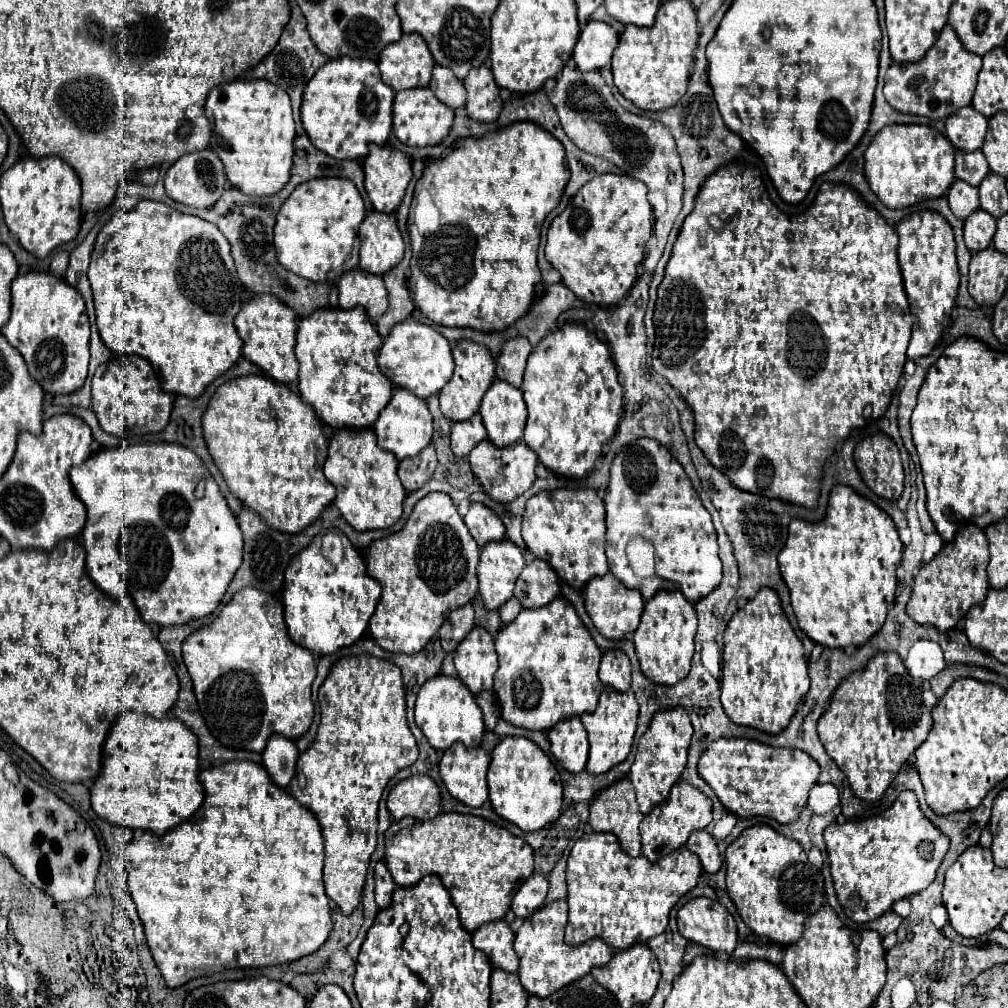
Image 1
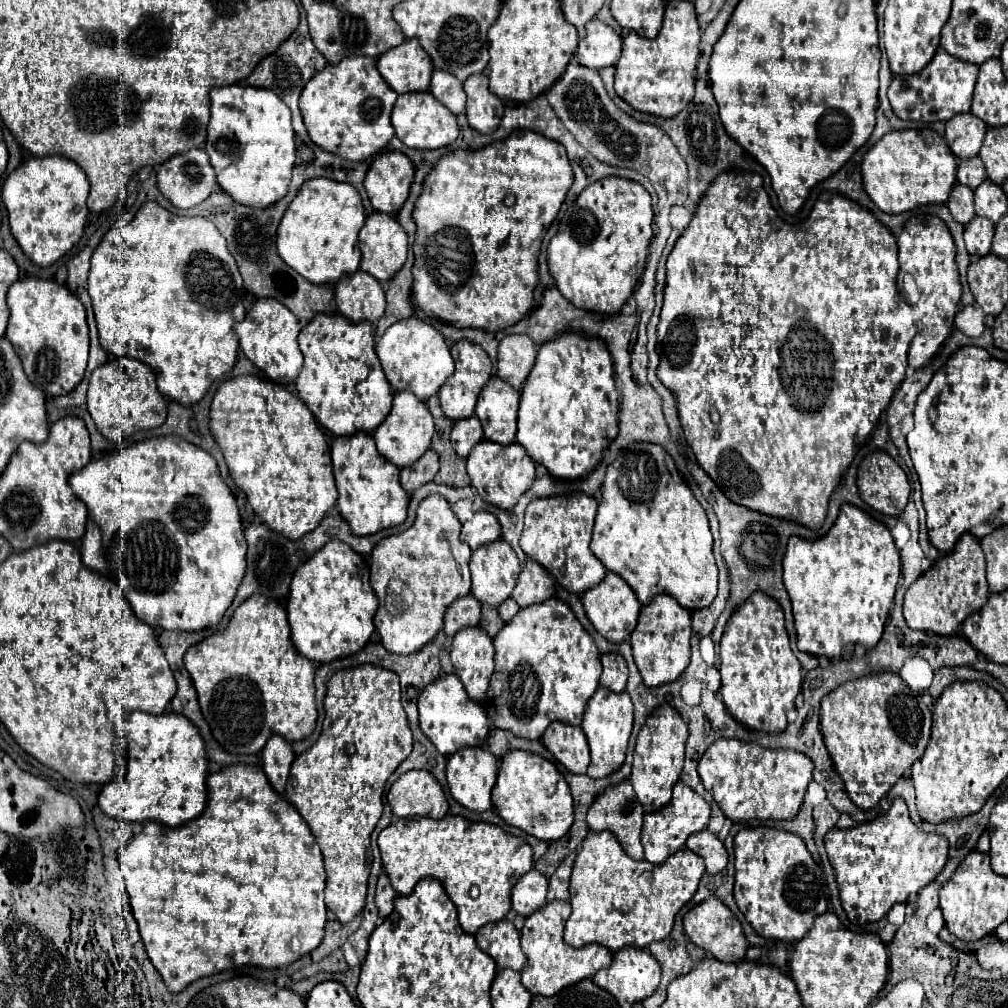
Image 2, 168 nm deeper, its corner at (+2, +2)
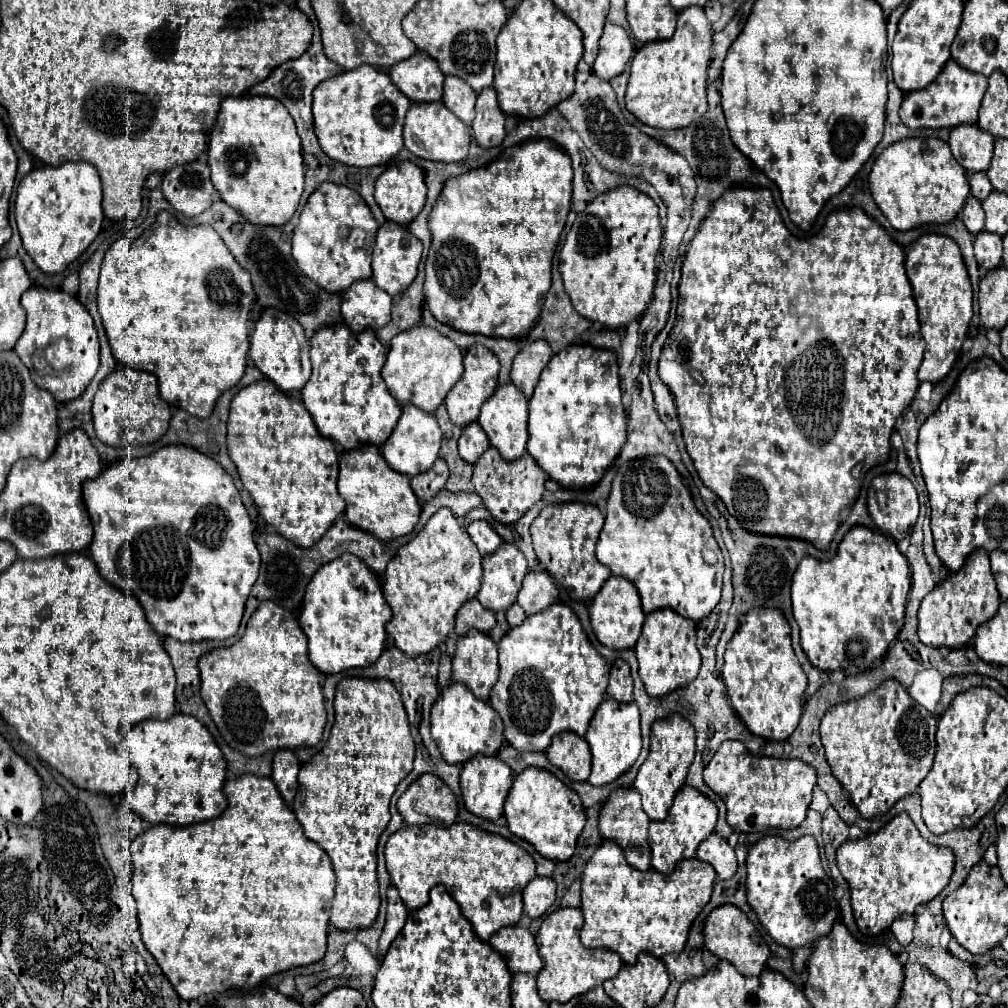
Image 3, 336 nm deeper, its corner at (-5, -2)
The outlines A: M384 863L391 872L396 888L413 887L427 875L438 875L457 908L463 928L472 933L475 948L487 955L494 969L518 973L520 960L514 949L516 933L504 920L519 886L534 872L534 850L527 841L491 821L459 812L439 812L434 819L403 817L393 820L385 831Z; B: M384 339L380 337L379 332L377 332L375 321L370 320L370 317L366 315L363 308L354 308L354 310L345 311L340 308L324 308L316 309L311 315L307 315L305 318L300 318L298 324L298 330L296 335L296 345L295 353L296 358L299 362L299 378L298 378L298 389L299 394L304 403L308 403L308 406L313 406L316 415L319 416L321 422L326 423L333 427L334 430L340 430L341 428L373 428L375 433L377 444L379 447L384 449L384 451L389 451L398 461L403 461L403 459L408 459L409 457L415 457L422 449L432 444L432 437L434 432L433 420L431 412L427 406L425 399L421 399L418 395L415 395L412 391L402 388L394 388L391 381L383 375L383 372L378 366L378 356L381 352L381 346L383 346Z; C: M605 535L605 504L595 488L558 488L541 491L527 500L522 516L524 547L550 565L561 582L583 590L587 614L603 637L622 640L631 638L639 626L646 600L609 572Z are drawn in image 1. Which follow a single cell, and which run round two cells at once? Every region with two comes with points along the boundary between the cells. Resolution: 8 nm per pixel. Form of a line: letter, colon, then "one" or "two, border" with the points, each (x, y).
A: two, border (503, 920), (484, 922), (472, 933)
B: two, border (394, 388), (390, 399), (375, 419), (373, 427)
C: two, border (608, 572), (591, 578), (583, 589)

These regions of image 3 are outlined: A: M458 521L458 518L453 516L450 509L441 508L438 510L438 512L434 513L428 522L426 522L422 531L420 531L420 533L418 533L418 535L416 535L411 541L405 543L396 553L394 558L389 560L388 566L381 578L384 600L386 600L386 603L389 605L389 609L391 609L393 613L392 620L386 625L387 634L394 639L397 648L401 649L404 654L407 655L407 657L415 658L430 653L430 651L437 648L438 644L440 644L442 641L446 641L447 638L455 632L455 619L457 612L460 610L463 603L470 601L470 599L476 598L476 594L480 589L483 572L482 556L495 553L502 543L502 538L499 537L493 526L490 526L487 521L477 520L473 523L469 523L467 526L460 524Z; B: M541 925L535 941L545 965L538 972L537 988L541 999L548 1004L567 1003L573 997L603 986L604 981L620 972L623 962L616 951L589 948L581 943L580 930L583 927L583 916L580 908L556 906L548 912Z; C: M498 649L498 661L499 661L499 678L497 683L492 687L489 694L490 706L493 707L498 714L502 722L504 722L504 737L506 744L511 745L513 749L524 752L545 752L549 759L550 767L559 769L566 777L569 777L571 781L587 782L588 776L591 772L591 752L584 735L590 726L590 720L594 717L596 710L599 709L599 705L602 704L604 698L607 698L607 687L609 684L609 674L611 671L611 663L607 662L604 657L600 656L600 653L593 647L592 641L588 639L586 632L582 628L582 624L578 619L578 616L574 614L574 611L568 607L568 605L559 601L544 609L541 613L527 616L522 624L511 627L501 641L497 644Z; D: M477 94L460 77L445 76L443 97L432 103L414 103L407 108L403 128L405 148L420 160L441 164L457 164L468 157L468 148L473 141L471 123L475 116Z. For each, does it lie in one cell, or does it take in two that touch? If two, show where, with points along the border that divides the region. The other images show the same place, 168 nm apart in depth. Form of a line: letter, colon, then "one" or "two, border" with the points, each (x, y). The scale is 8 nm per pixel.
A: two, border (465, 526), (464, 529), (481, 556)
B: one
C: two, border (582, 736), (573, 731), (557, 732), (551, 738), (545, 751)
D: two, border (440, 101), (464, 123), (470, 126)

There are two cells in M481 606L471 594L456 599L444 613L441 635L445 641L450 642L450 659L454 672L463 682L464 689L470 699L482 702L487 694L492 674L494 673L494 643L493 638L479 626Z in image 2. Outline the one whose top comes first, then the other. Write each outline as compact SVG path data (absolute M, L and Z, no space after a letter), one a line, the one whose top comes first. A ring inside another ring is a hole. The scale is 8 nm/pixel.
M471 594L456 599L444 613L441 635L445 641L450 642L460 629L479 626L481 606Z
M481 626L465 627L456 633L448 646L454 672L463 682L467 695L469 695L470 699L481 703L487 694L490 679L494 673L495 651L493 638Z

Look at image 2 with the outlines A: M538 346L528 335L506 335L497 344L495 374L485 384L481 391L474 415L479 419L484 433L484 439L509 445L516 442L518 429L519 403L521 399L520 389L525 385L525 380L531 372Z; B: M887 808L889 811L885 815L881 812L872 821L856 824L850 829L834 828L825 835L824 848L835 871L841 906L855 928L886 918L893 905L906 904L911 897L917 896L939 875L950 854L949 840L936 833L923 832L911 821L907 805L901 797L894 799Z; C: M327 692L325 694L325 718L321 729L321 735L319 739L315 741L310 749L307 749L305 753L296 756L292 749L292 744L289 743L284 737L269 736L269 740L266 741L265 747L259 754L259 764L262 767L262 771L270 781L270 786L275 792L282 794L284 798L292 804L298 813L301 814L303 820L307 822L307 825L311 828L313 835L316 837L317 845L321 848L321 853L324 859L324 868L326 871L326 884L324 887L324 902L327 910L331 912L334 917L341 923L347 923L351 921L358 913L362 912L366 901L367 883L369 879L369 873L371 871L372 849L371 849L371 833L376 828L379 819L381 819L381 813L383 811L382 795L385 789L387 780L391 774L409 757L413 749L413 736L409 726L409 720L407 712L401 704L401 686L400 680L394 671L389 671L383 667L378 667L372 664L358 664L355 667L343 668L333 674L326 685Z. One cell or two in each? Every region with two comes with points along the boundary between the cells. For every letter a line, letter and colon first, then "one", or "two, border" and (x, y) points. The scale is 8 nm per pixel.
A: two, border (495, 374), (507, 383), (519, 390)
B: one
C: two, border (296, 756), (290, 765), (283, 794)

